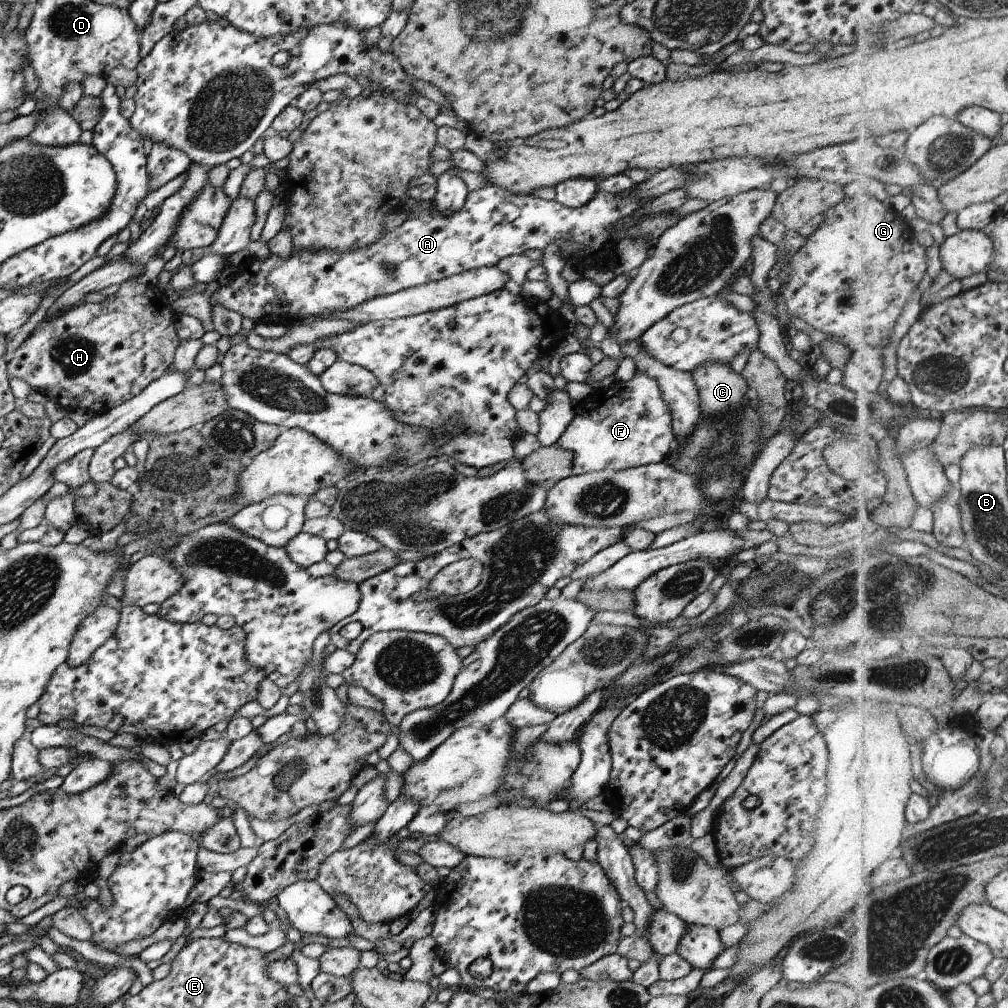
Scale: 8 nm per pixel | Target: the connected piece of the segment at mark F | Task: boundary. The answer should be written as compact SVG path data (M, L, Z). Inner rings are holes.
M635 370L628 381L614 380L607 388L592 391L589 396L579 401L575 406L573 418L556 440L559 448L572 454L570 475L582 475L603 469L622 471L665 461L671 452L673 434L670 410L660 394L660 388L654 378Z

